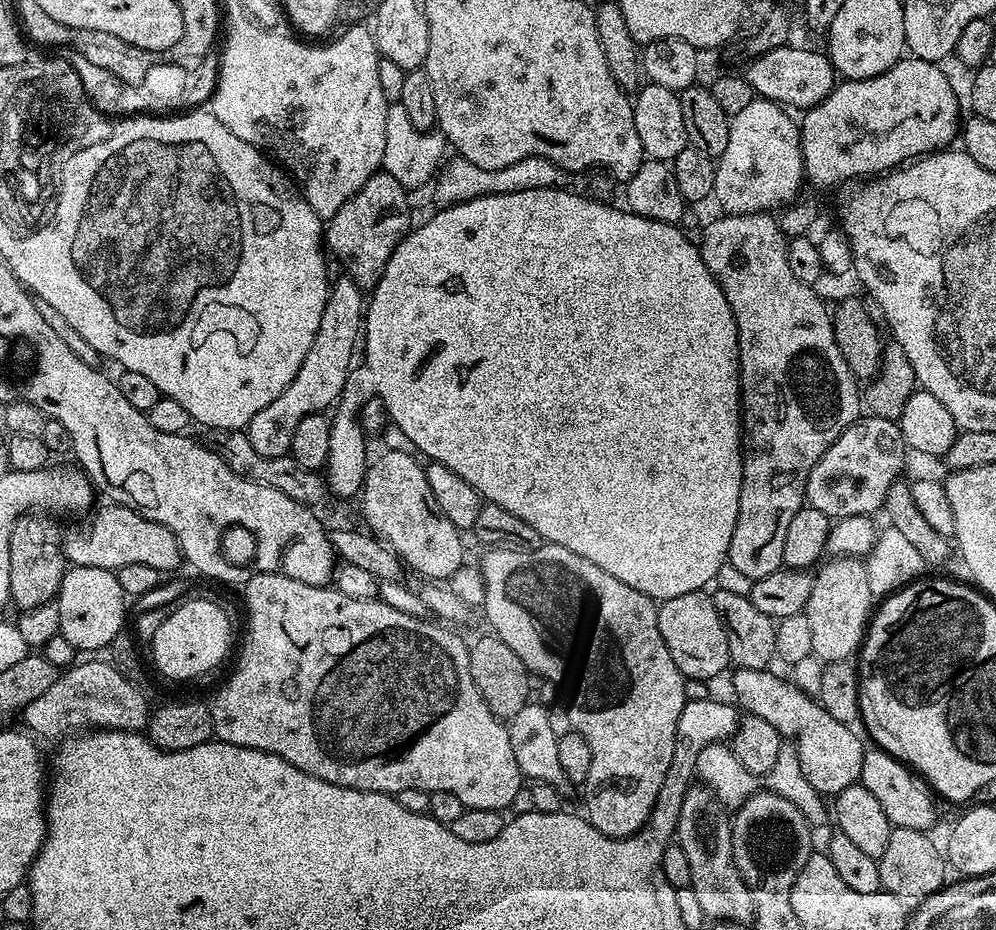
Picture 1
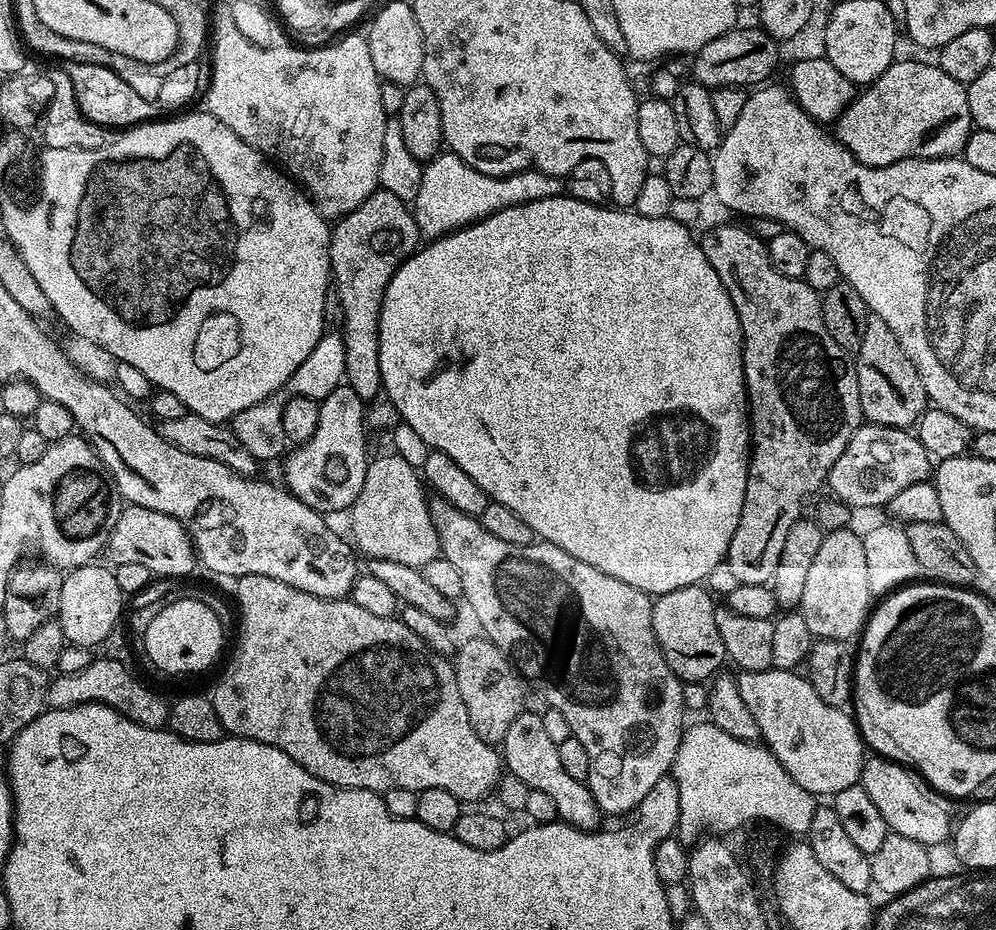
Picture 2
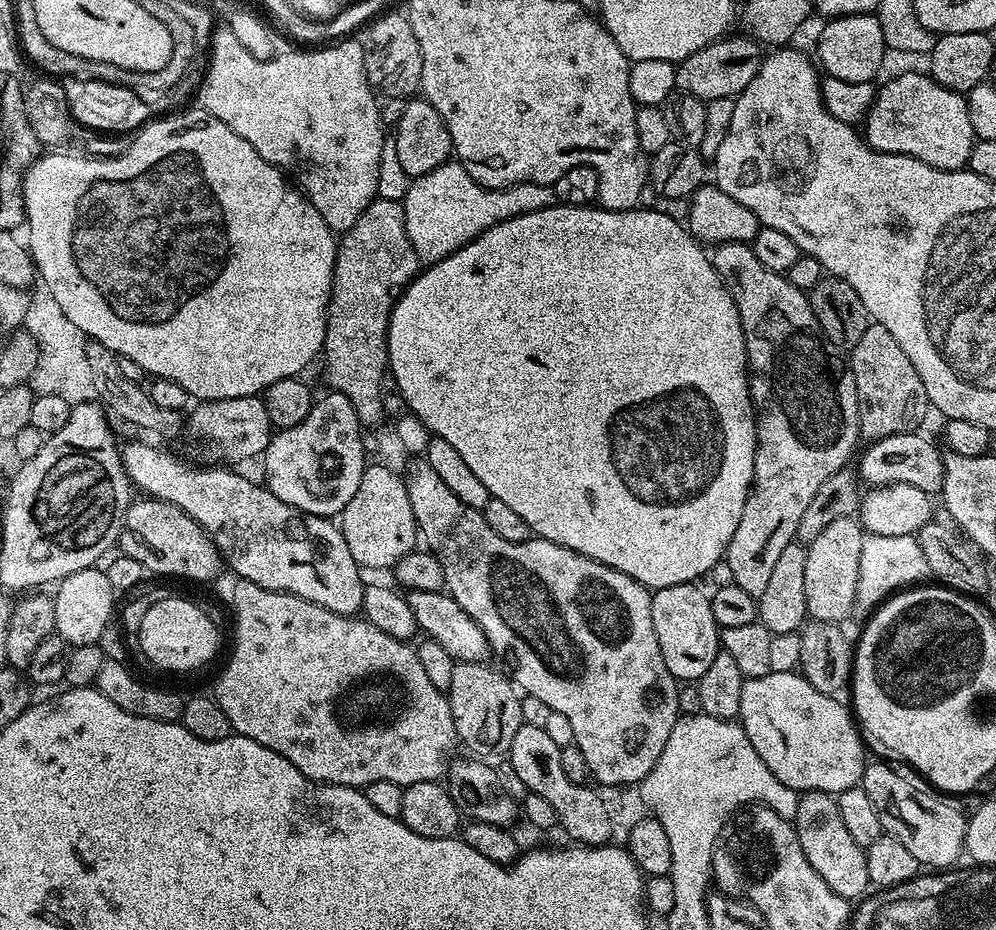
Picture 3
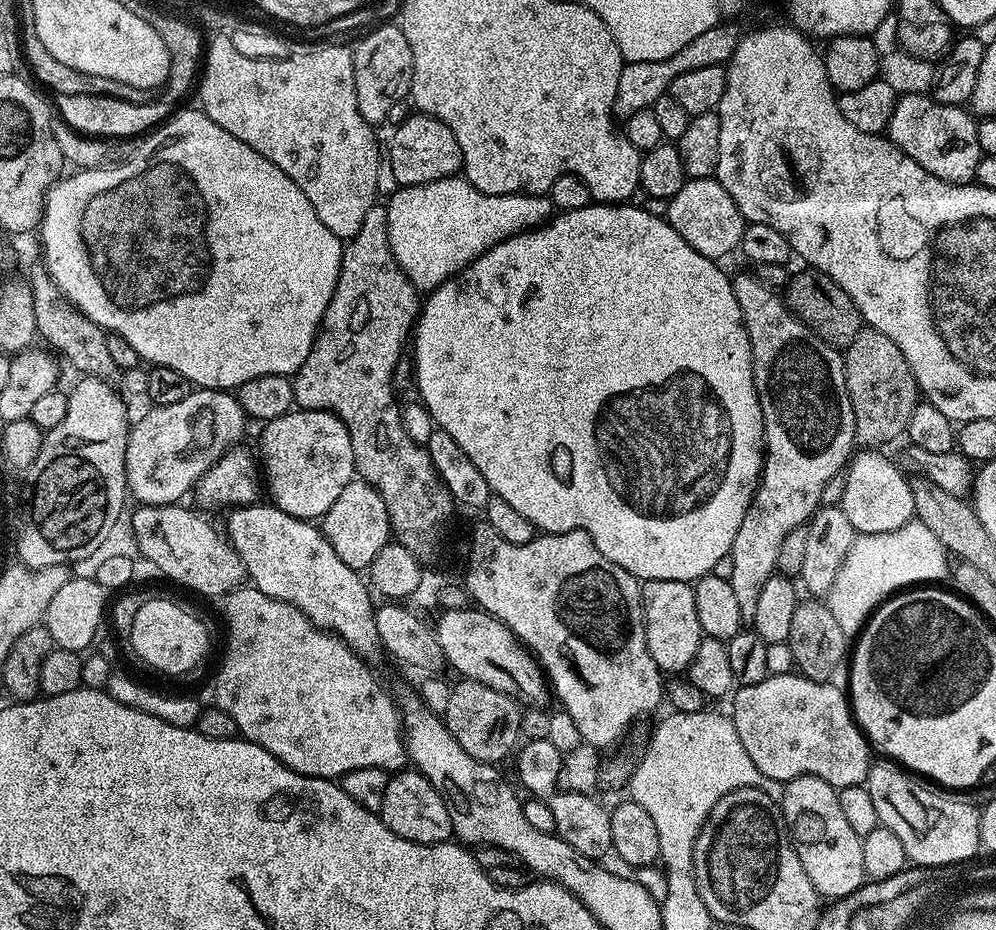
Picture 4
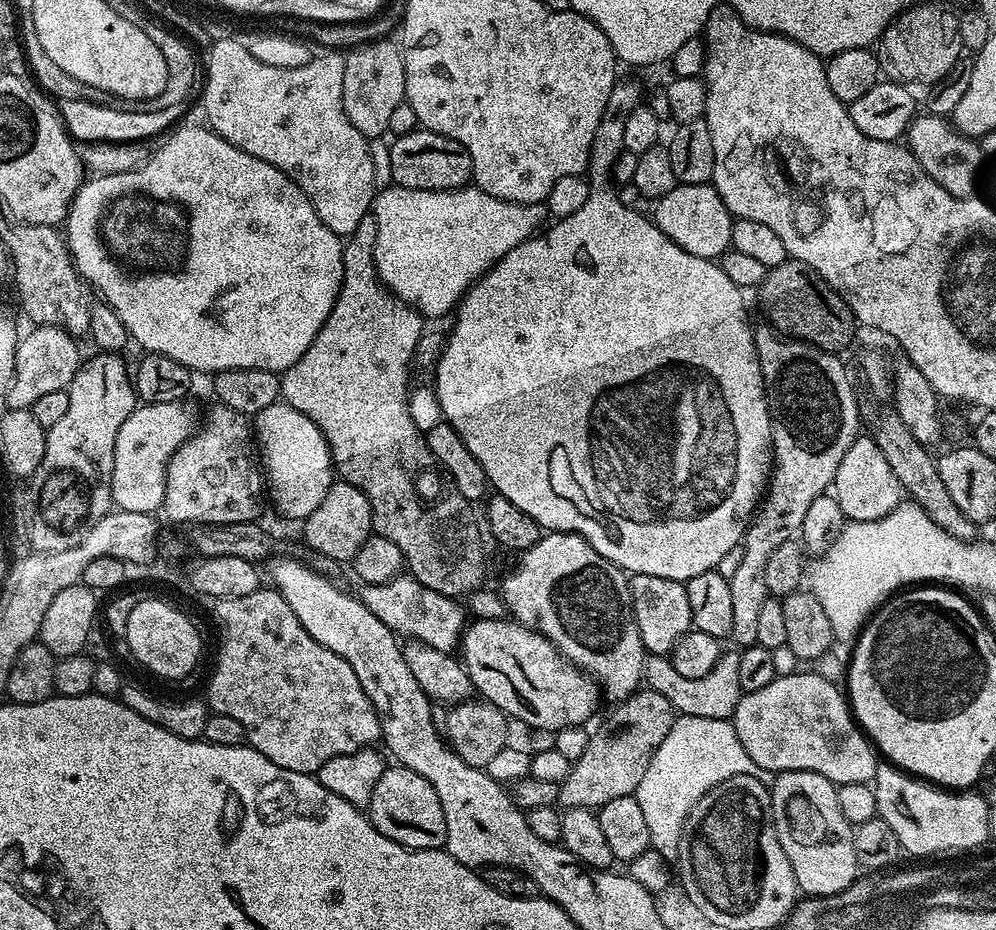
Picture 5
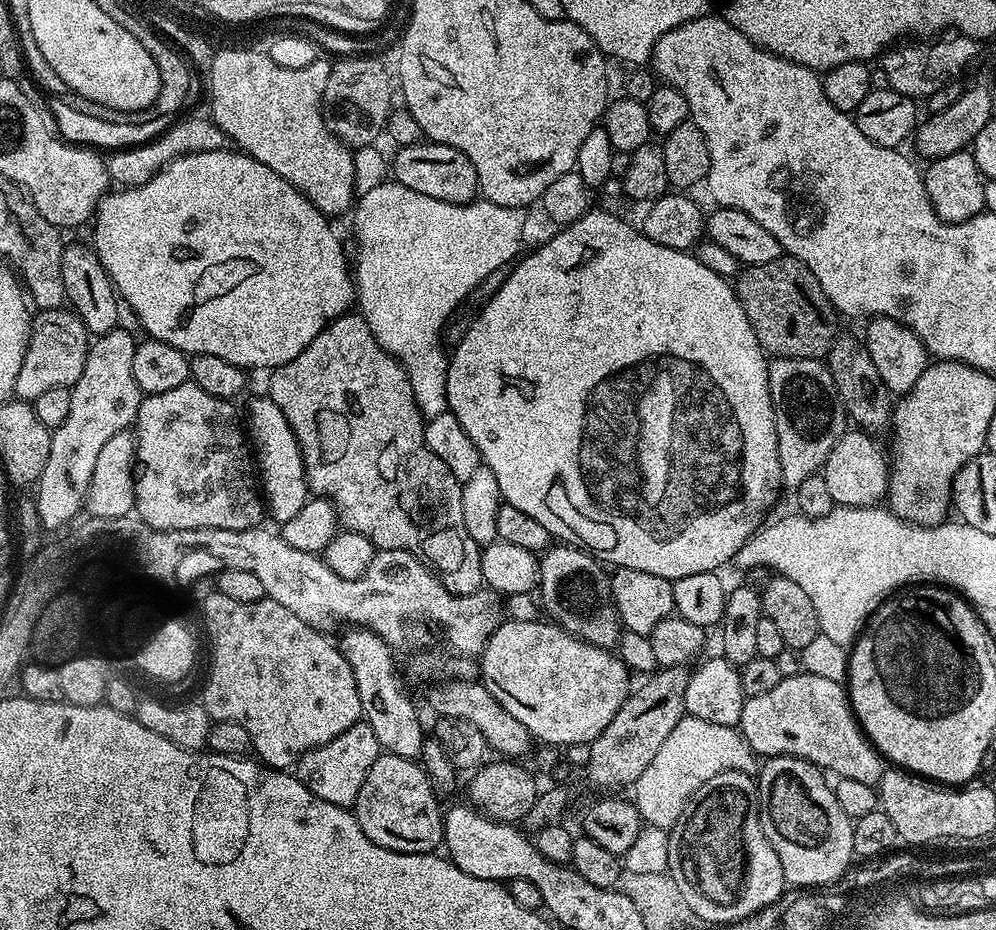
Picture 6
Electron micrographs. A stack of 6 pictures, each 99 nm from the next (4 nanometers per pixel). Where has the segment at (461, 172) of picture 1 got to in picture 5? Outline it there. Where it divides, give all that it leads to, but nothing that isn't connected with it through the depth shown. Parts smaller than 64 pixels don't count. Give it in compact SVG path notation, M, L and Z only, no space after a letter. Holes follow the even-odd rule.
M389 186L372 199L371 216L376 219L374 262L380 282L392 295L412 305L425 318L438 318L453 311L465 292L501 260L514 246L537 235L545 223L546 208L539 204L515 204L494 198L475 186L450 190L410 190Z

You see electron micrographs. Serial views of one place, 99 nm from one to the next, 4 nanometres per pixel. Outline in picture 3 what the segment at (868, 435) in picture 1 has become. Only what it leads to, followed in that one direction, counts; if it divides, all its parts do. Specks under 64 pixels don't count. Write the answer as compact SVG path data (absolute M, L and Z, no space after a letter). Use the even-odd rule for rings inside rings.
M919 431L891 434L881 440L871 441L865 452L859 453L860 466L858 476L872 488L881 488L887 484L905 484L918 486L918 490L929 494L944 491L944 456L941 449L931 444Z

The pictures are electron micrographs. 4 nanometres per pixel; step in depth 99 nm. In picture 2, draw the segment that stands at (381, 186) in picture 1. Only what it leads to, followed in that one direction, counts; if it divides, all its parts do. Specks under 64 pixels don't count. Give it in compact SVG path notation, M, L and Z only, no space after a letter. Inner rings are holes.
M382 187L376 189L362 202L362 206L355 208L350 214L341 216L335 221L328 238L328 257L332 263L331 279L334 281L334 292L340 295L340 312L344 315L342 335L346 346L346 384L354 389L365 402L371 402L378 394L382 385L380 382L380 363L378 350L380 349L380 311L382 298L386 294L386 286L390 278L400 269L400 265L421 247L422 237L420 227L416 225L413 209L402 198L392 194Z

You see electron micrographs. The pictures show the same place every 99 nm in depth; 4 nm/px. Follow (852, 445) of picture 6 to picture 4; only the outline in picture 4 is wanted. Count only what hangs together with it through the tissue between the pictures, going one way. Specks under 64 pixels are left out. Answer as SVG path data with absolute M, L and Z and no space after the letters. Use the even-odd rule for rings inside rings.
M860 450L851 457L843 475L845 489L838 503L839 508L850 518L850 526L858 534L886 534L898 530L914 519L914 494L909 477L900 473L892 460L887 460L880 450Z

